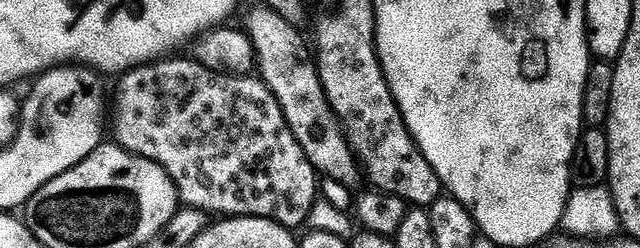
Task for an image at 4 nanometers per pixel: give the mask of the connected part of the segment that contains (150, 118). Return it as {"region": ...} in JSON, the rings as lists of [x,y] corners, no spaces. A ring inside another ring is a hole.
{"region":[[[166,59],[154,61],[151,65],[141,65],[138,69],[130,69],[129,72],[120,74],[117,85],[117,94],[111,97],[111,117],[113,113],[113,137],[112,140],[127,152],[135,154],[136,157],[146,157],[153,161],[175,183],[178,198],[186,206],[199,208],[210,215],[224,215],[230,217],[265,217],[268,221],[279,223],[283,228],[297,231],[309,220],[312,207],[319,198],[319,174],[317,168],[309,162],[303,147],[299,147],[299,139],[291,131],[287,119],[281,110],[281,104],[277,96],[266,87],[265,82],[254,79],[252,76],[234,76],[227,73],[218,73],[209,70],[194,59],[188,61],[177,61],[181,59]]]}

